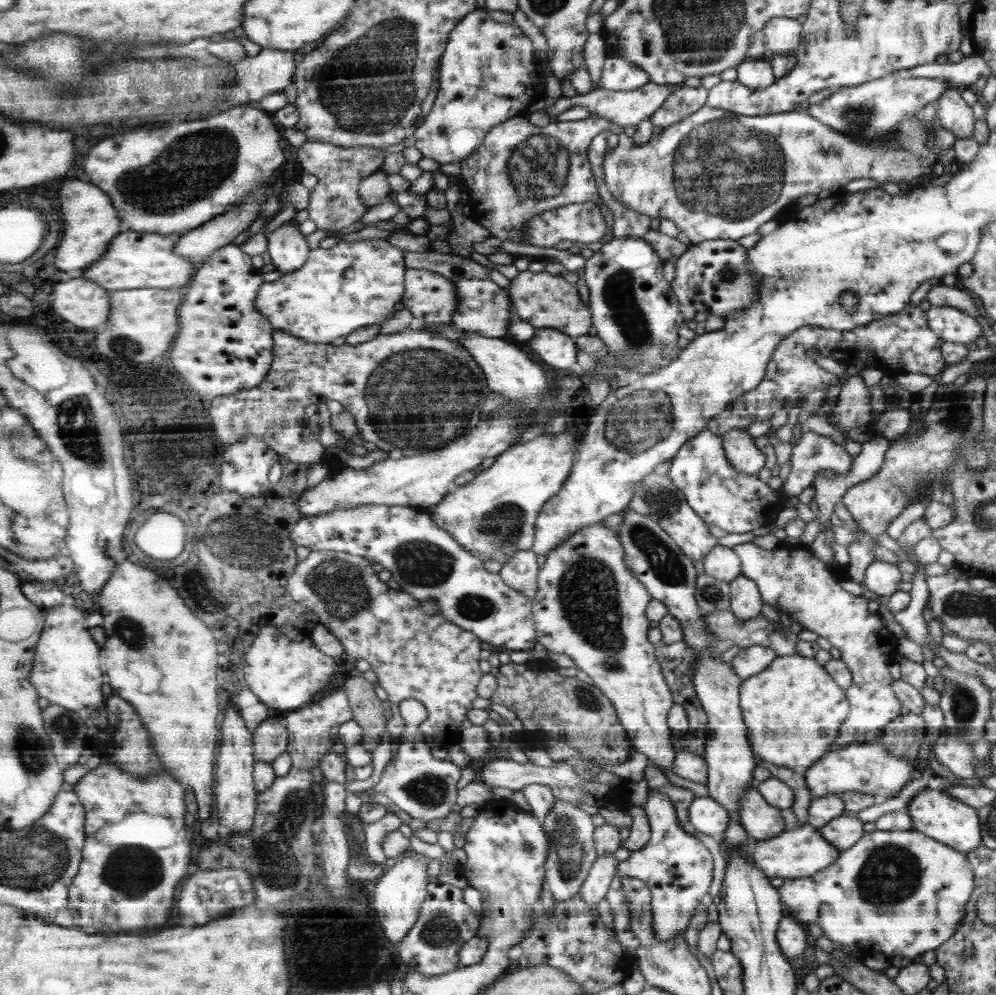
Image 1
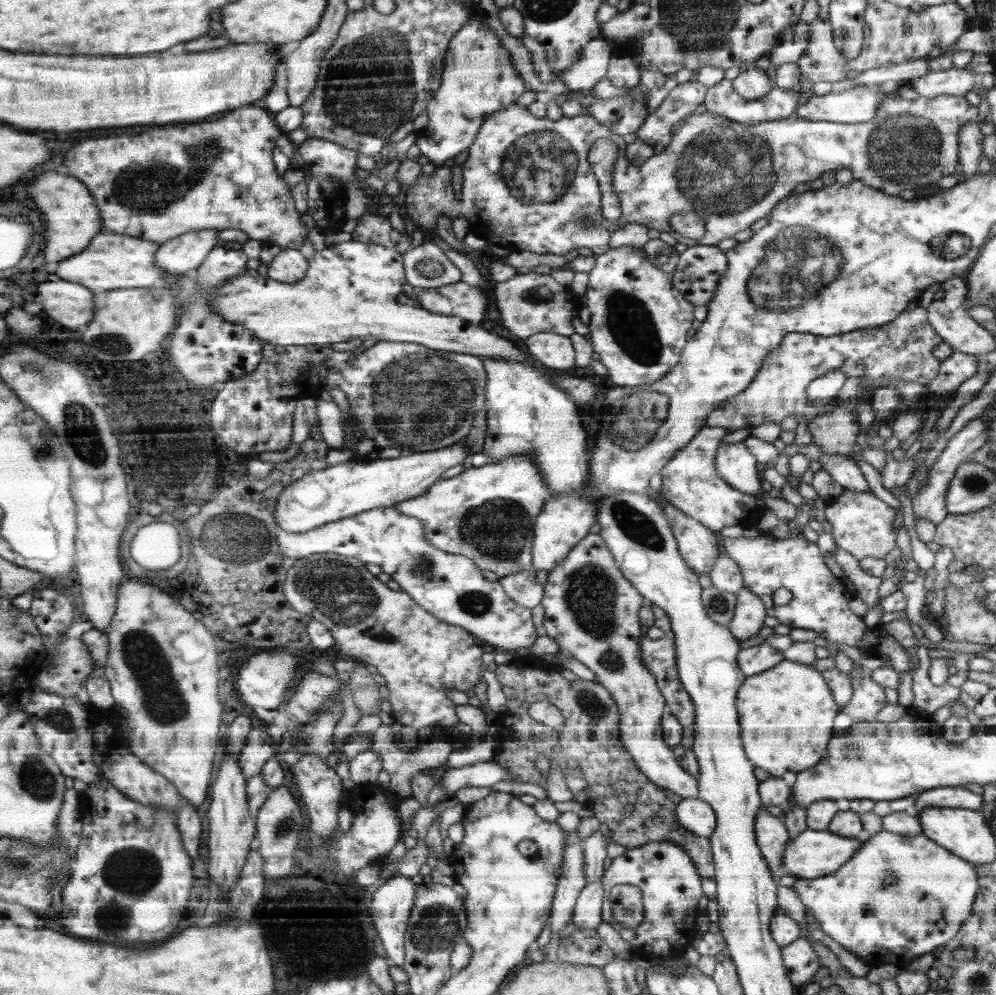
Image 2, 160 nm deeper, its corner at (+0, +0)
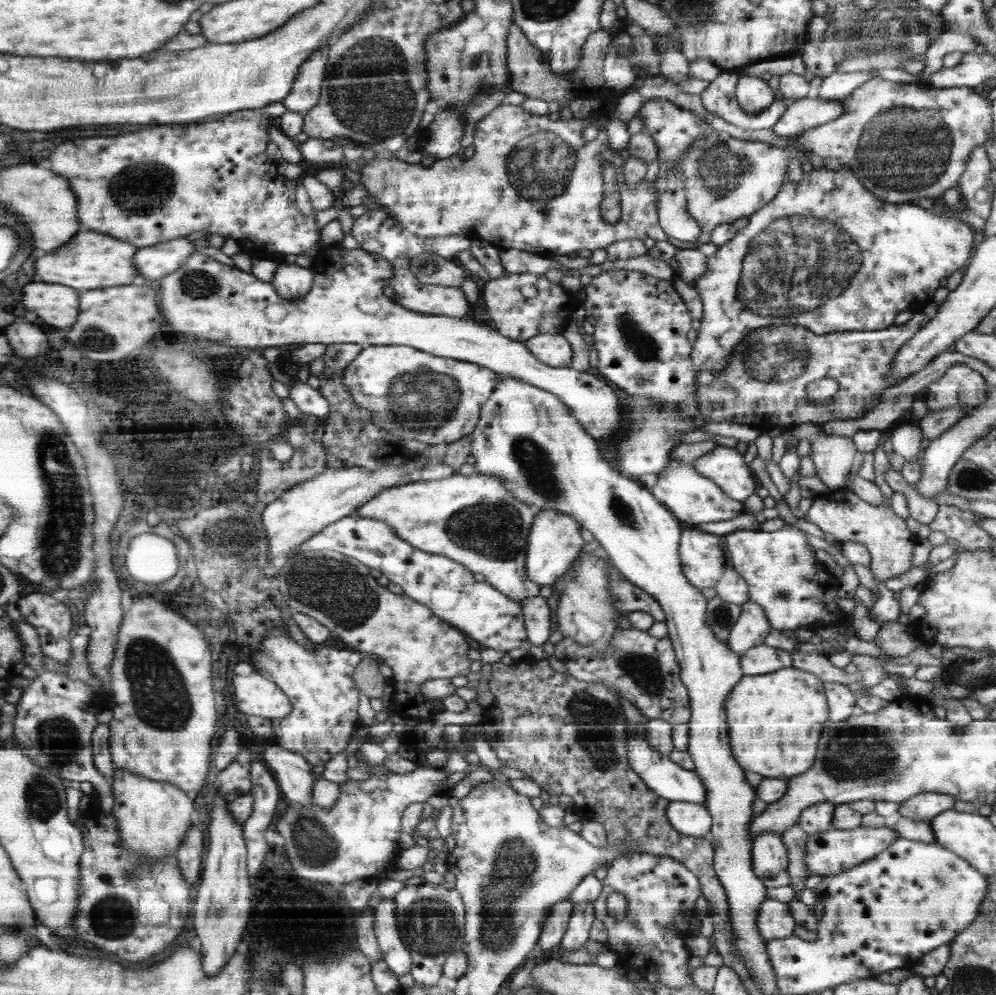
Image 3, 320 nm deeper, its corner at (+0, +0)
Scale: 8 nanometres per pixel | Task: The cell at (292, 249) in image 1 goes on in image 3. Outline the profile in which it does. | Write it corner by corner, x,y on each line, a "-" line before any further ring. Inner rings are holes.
287,261
278,263
278,266
271,283
275,286
280,298
284,300
298,300
299,298
304,298
311,292
311,286
313,285
315,276
312,267
304,268
303,266
298,266
296,263
289,264

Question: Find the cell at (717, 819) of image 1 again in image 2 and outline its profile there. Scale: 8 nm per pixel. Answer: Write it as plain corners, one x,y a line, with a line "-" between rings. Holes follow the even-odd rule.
699,797
684,799
675,810
679,823
697,837
710,838
718,824
718,815
712,810
711,803

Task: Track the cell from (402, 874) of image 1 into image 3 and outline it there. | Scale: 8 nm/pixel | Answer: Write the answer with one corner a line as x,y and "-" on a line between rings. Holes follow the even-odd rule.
382,898
374,908
374,933
382,952
383,962
395,976
408,974
412,969
411,952
400,938
399,908
394,898

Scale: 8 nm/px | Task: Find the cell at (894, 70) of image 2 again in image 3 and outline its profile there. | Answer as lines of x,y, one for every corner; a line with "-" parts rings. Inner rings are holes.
872,71
868,72
835,72
830,74
830,76
824,77
822,79
822,84
813,95
817,96
820,100
841,100
845,99
849,94
852,94
854,90
858,88
861,84
864,84
866,81
869,81
872,77
878,77
872,75

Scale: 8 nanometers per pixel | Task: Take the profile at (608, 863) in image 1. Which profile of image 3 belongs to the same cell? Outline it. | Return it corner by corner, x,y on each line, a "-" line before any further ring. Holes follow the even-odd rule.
580,903
574,908
574,912
569,920
564,940
562,940
562,949
564,951
578,951
582,945
589,940
588,933
596,919
595,907
593,903

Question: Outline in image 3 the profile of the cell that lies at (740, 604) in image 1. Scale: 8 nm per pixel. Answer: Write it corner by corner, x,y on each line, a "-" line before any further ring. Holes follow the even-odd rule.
748,599
741,606
740,616
728,635
727,645
741,657
747,650
764,643
770,629
764,609

